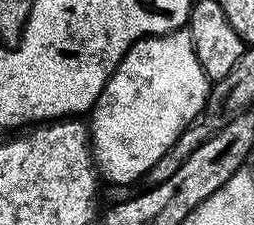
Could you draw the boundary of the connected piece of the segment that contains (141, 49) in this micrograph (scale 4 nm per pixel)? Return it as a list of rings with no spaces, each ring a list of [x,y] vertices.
[[[187,29],[172,31],[168,35],[150,35],[136,42],[110,77],[106,89],[102,89],[90,112],[90,142],[99,174],[110,183],[132,185],[135,179],[136,182],[143,180],[147,170],[178,141],[183,130],[204,113],[209,90],[210,81],[198,63]]]

